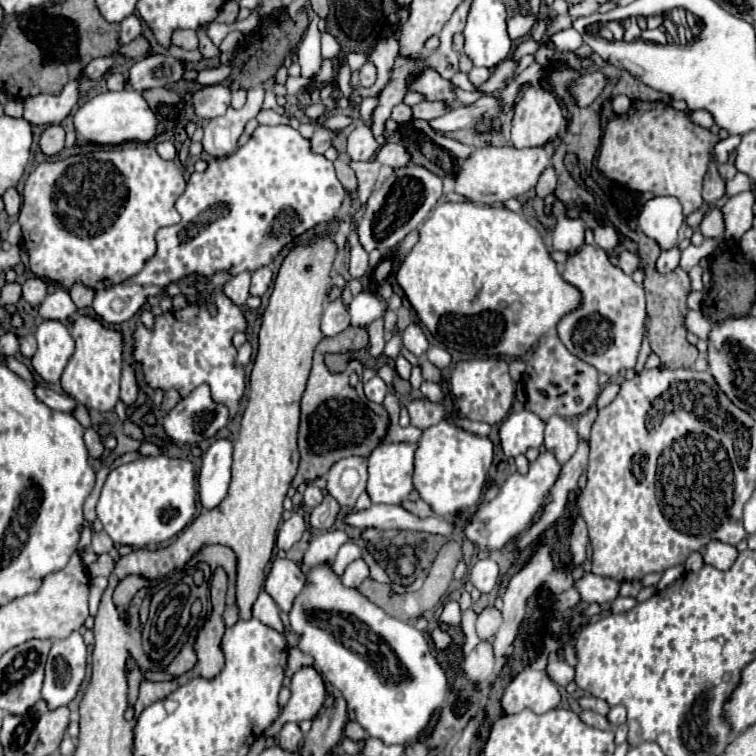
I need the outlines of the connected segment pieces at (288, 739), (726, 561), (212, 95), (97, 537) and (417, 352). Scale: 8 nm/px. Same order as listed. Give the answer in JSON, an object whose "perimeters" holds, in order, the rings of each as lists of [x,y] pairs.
{"perimeters":[[[[296,722],[284,724],[284,728],[278,734],[278,742],[286,750],[296,750],[302,740],[304,740],[304,734],[302,734],[302,730],[300,730],[300,726]]],[[[712,540],[712,542],[708,542],[708,546],[704,550],[704,564],[710,564],[718,570],[728,570],[734,564],[736,556],[738,556],[738,550],[734,546]]],[[[216,84],[216,86],[204,86],[202,90],[192,94],[192,106],[200,120],[212,120],[220,114],[224,114],[230,106],[230,88]]],[[[94,532],[94,536],[92,536],[92,550],[94,550],[96,554],[108,552],[112,546],[114,546],[114,542],[108,538],[108,534],[104,534],[104,532]]],[[[410,324],[406,328],[406,332],[402,334],[402,342],[404,342],[404,348],[408,348],[418,358],[422,358],[426,354],[426,350],[430,348],[430,344],[418,324]]]]}

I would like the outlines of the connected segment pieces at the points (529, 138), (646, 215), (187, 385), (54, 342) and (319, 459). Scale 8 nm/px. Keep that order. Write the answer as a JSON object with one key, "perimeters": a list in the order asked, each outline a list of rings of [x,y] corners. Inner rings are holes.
{"perimeters":[[[[542,86],[526,90],[512,118],[514,148],[546,146],[560,134],[560,128],[564,128],[564,114],[556,96]]],[[[656,196],[648,200],[638,216],[640,230],[658,242],[662,250],[670,250],[678,244],[678,232],[684,222],[682,206],[672,196]]],[[[222,292],[214,294],[218,314],[210,316],[208,298],[210,294],[204,294],[204,302],[200,306],[190,304],[184,310],[172,310],[162,316],[156,316],[152,330],[140,324],[134,332],[134,358],[142,364],[146,382],[152,388],[178,388],[180,394],[186,396],[190,390],[206,382],[210,384],[214,400],[226,404],[230,408],[230,416],[234,416],[238,412],[246,380],[244,370],[234,366],[236,350],[232,348],[230,340],[236,332],[246,330],[246,318],[242,310],[234,306]]],[[[44,320],[36,330],[38,350],[32,356],[36,374],[46,384],[58,384],[68,358],[74,352],[74,340],[68,328],[56,320]]],[[[348,328],[334,338],[322,338],[314,352],[312,372],[302,396],[302,416],[300,416],[300,432],[298,432],[298,450],[300,450],[300,466],[298,474],[292,480],[292,486],[324,476],[332,464],[348,456],[368,456],[386,436],[390,420],[384,420],[358,398],[356,390],[348,384],[348,372],[332,374],[324,366],[324,354],[328,352],[350,352],[352,348],[366,348],[368,332],[364,328]],[[330,444],[330,446],[328,446]]]]}

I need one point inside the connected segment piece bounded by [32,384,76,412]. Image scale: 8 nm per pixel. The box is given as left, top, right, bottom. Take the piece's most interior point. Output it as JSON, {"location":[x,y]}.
{"location":[63,402]}

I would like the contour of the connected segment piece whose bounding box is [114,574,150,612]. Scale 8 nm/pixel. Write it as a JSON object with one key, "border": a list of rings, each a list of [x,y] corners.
{"border":[[[128,574],[128,578],[122,578],[122,580],[118,582],[116,590],[114,590],[114,602],[116,602],[116,606],[124,612],[126,604],[132,600],[132,596],[134,596],[140,588],[144,588],[144,586],[148,586],[148,584],[150,584],[148,578],[140,578],[140,574]]]}

